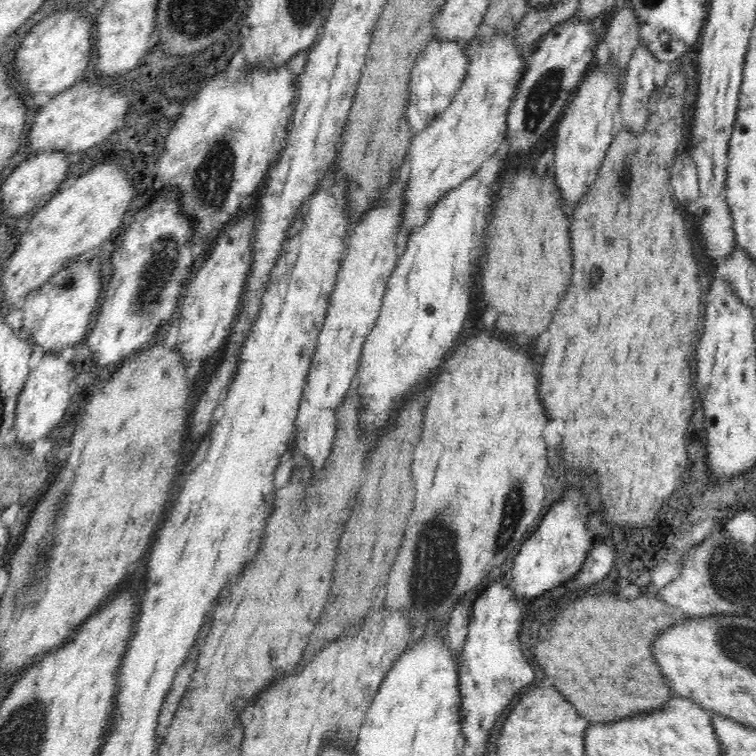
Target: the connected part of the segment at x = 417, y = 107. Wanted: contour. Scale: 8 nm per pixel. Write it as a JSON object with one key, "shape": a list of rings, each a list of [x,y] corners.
{"shape":[[[432,38],[419,54],[410,74],[406,108],[407,121],[414,134],[424,130],[453,101],[469,65],[464,53],[464,44]]]}

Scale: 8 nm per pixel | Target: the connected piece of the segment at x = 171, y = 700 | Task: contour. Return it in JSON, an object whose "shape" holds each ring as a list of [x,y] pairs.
{"shape":[[[208,616],[205,618],[201,631],[196,635],[194,644],[184,659],[184,664],[176,672],[176,678],[174,678],[174,682],[170,685],[171,690],[168,690],[168,694],[166,694],[166,700],[164,700],[164,704],[160,709],[156,727],[156,741],[158,744],[165,738],[176,709],[187,692],[188,685],[192,681],[194,672],[196,671],[197,658],[199,657],[201,646],[204,646],[210,626],[211,616]]]}

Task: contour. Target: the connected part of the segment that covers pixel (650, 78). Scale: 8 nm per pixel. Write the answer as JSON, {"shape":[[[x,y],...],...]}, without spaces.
{"shape":[[[638,43],[627,66],[620,114],[623,126],[632,133],[640,133],[646,126],[649,115],[647,102],[651,97],[654,82],[654,66],[658,59],[646,45]]]}

